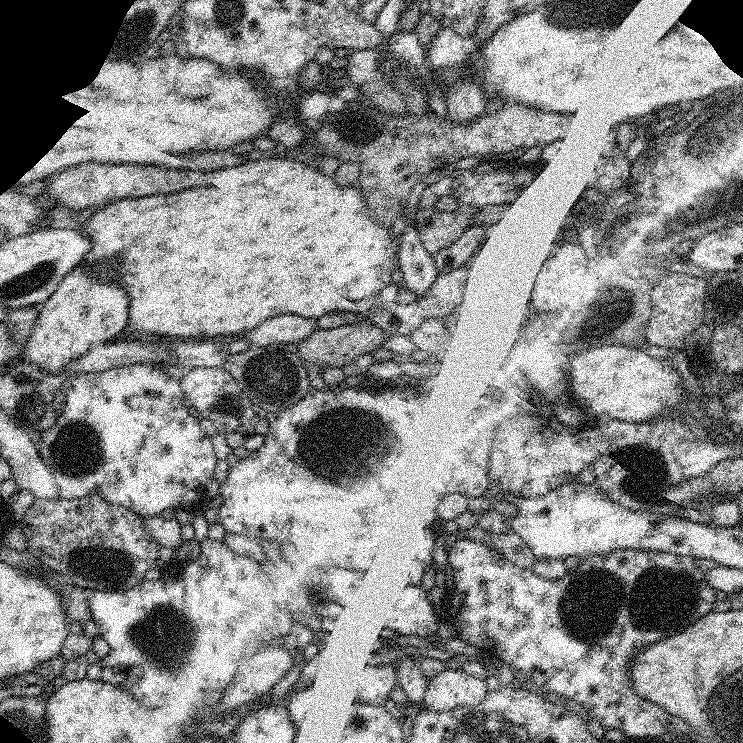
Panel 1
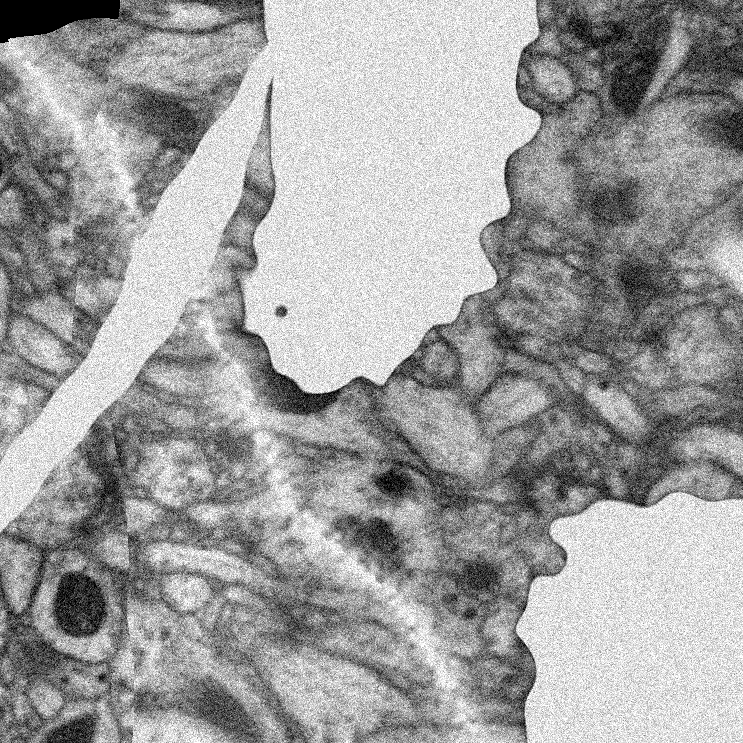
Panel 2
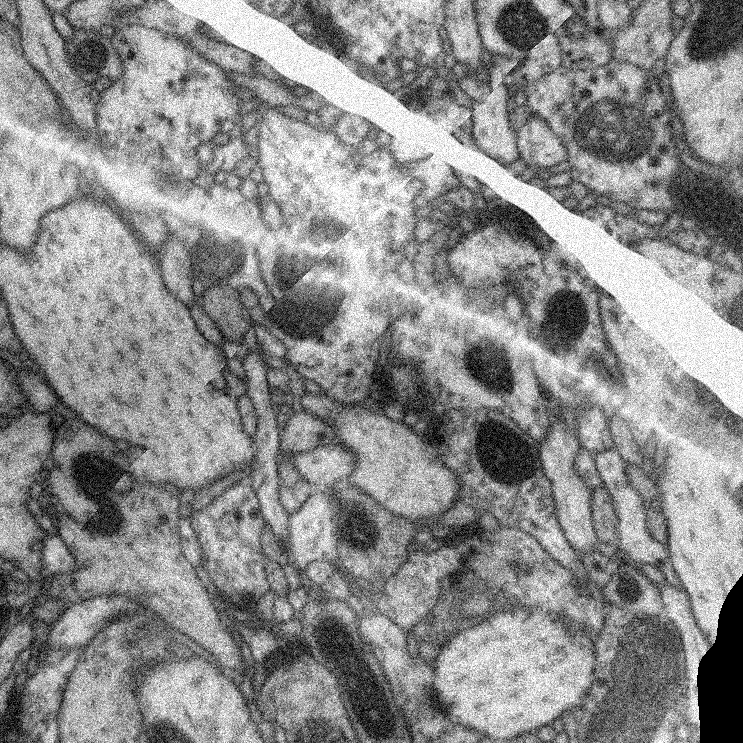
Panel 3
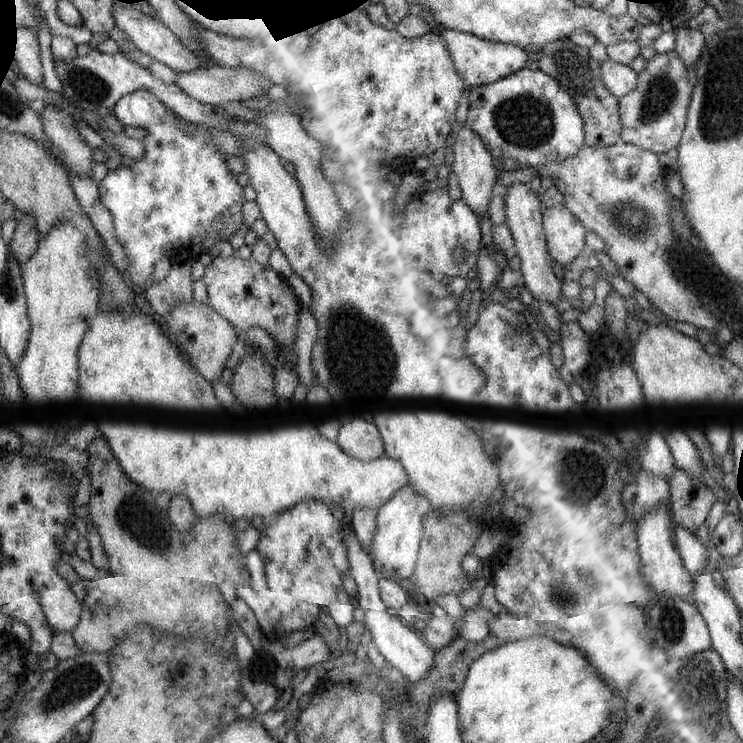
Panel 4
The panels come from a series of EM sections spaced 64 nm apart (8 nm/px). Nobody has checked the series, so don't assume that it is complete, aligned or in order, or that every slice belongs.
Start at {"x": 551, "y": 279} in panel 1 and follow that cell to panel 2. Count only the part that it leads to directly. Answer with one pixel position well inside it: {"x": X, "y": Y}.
{"x": 516, "y": 399}

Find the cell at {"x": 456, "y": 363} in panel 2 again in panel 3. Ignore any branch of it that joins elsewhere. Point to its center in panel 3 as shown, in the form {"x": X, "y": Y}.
{"x": 304, "y": 432}

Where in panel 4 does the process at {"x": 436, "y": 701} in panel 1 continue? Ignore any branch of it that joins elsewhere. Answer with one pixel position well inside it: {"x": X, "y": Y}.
{"x": 566, "y": 236}

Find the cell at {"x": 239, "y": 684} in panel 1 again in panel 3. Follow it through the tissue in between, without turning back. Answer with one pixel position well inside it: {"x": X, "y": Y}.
{"x": 459, "y": 18}

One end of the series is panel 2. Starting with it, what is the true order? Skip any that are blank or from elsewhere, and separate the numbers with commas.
2, 4, 3, 1

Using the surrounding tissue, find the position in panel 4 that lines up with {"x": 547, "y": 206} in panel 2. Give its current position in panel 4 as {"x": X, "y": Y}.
{"x": 187, "y": 585}

